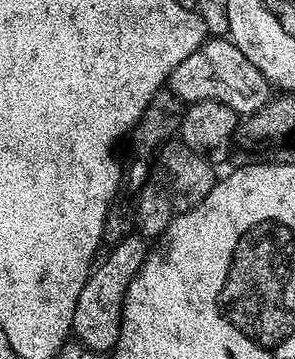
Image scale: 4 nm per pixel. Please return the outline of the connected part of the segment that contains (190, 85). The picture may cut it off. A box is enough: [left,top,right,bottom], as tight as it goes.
[169,37,273,117]

